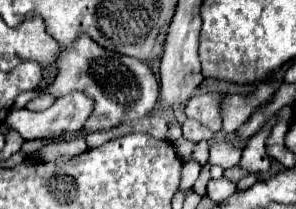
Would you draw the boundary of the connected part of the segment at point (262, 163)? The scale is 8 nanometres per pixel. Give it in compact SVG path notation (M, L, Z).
M273 114L273 116L265 122L265 126L261 128L261 132L255 134L255 136L247 142L247 146L245 146L245 150L243 150L243 156L241 156L241 162L239 162L245 170L267 174L267 170L269 170L269 158L267 158L267 154L265 154L265 140L269 138L269 134L271 134L271 130L273 130L273 126L275 126L277 122L279 122L279 114Z

